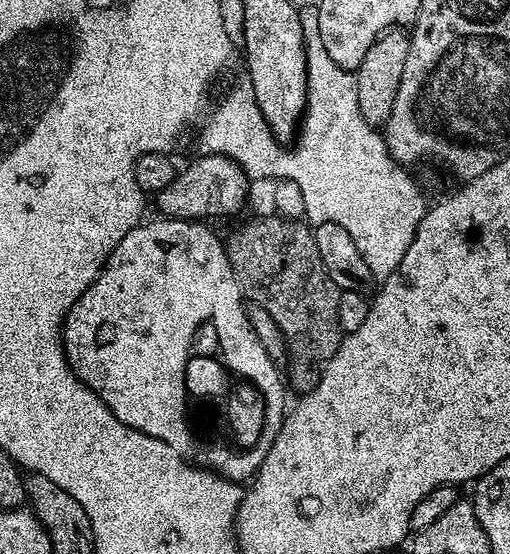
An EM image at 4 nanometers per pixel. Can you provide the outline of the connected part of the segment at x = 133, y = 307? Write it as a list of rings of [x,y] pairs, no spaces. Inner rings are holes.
[[[156,217],[153,223],[144,221],[132,227],[130,233],[126,233],[126,237],[122,237],[122,241],[118,241],[118,245],[110,253],[107,263],[98,273],[96,280],[87,287],[82,293],[82,297],[78,297],[78,301],[74,301],[74,305],[69,309],[62,328],[63,353],[72,366],[72,372],[88,386],[88,390],[100,400],[103,406],[110,409],[110,413],[114,413],[114,417],[118,421],[122,421],[122,425],[130,427],[134,423],[137,431],[160,439],[166,445],[170,445],[170,449],[178,452],[185,461],[201,469],[221,475],[224,479],[248,481],[262,465],[266,453],[270,453],[270,445],[278,433],[280,424],[284,421],[286,414],[284,383],[280,380],[281,368],[276,366],[274,361],[267,356],[266,349],[262,349],[262,343],[258,341],[258,337],[247,319],[246,303],[242,298],[240,287],[236,284],[232,266],[228,260],[225,240],[219,239],[208,227],[211,226],[204,221],[169,219],[167,217]],[[207,327],[212,330],[212,335],[216,338],[217,343],[216,356],[208,363],[213,377],[220,382],[220,388],[217,391],[212,387],[191,387],[188,384],[188,362],[192,359],[192,346],[207,337]],[[132,399],[136,399],[136,420],[132,420]]]

